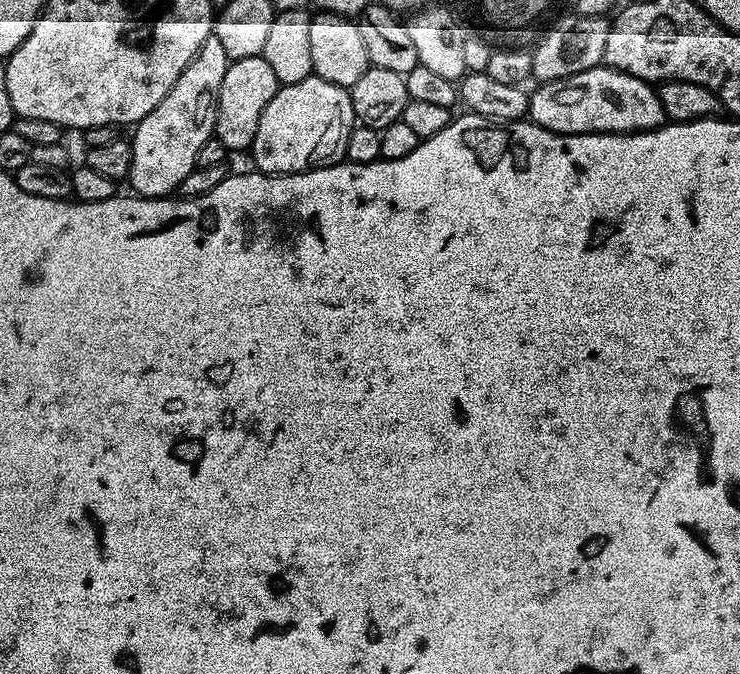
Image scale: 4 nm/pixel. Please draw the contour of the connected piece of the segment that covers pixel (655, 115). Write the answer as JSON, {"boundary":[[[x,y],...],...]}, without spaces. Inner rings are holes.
{"boundary":[[[601,66],[565,80],[540,84],[528,101],[532,123],[564,136],[651,132],[665,123],[660,93],[649,81],[639,80],[616,68]]]}

